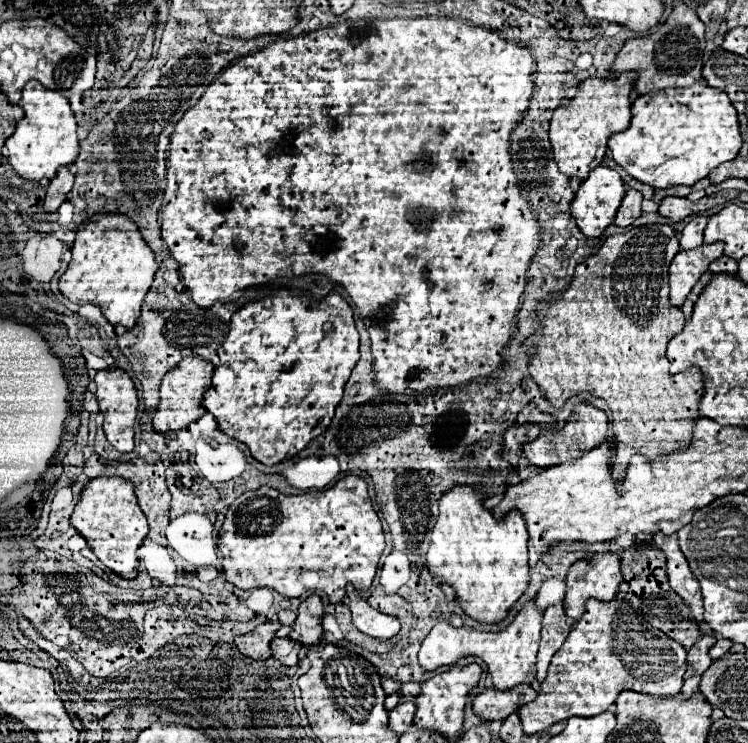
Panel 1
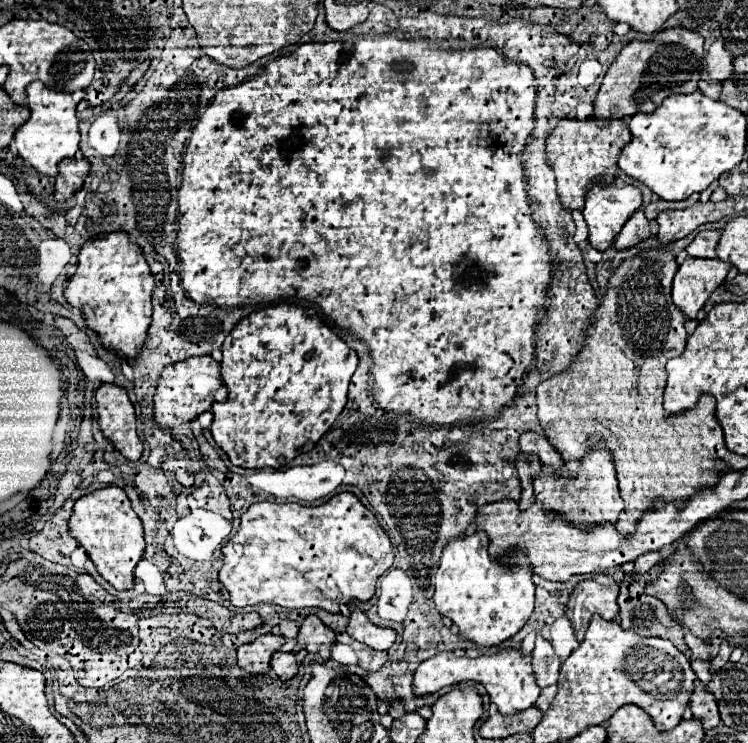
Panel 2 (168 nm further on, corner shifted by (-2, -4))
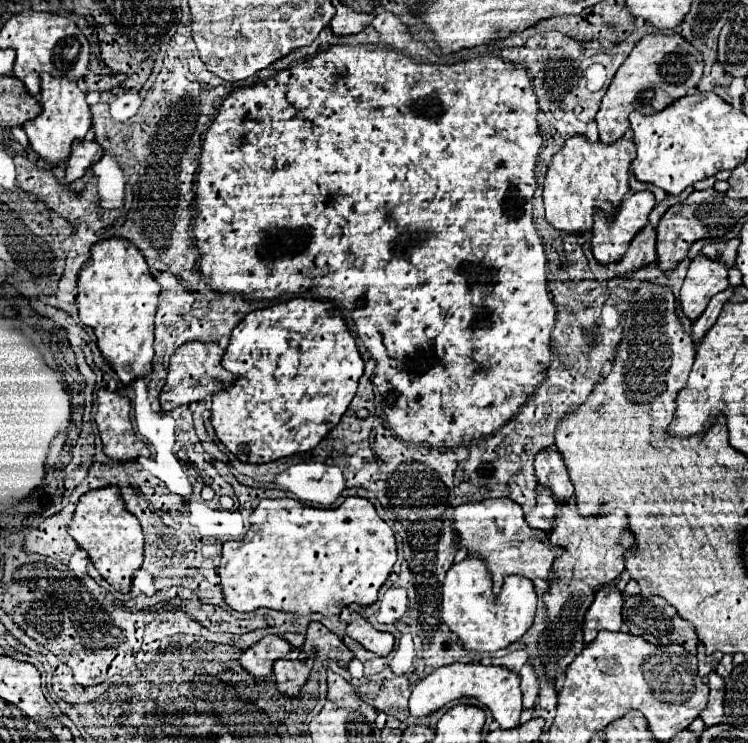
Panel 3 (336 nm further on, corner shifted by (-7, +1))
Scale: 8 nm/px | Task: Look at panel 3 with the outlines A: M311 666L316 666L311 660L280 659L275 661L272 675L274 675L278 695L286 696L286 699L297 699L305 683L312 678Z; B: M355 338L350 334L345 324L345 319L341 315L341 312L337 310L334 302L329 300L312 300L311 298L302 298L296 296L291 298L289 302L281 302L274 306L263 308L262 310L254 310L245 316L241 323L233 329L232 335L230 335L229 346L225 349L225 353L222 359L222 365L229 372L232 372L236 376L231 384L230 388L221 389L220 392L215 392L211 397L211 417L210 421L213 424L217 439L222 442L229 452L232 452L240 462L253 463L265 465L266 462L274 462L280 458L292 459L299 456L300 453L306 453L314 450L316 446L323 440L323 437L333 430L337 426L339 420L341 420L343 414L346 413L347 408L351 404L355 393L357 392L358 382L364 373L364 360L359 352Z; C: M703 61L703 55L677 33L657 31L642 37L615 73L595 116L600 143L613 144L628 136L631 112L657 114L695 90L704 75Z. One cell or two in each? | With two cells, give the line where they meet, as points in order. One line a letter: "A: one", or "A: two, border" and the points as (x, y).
A: one
B: one
C: one

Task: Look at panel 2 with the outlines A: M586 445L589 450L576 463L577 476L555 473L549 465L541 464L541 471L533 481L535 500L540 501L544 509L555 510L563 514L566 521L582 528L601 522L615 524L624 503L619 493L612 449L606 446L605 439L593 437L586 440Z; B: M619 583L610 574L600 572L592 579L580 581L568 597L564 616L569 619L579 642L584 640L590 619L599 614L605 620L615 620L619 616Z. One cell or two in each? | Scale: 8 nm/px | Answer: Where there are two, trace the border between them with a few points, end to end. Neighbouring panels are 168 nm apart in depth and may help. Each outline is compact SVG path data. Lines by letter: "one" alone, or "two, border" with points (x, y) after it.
A: one
B: one

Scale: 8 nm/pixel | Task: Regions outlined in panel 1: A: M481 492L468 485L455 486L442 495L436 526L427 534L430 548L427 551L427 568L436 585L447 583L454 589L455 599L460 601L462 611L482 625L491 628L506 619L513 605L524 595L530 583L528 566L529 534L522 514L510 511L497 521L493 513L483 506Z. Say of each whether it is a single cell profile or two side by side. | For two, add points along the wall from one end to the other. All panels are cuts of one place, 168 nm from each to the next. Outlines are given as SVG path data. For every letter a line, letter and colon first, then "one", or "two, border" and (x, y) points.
A: one

